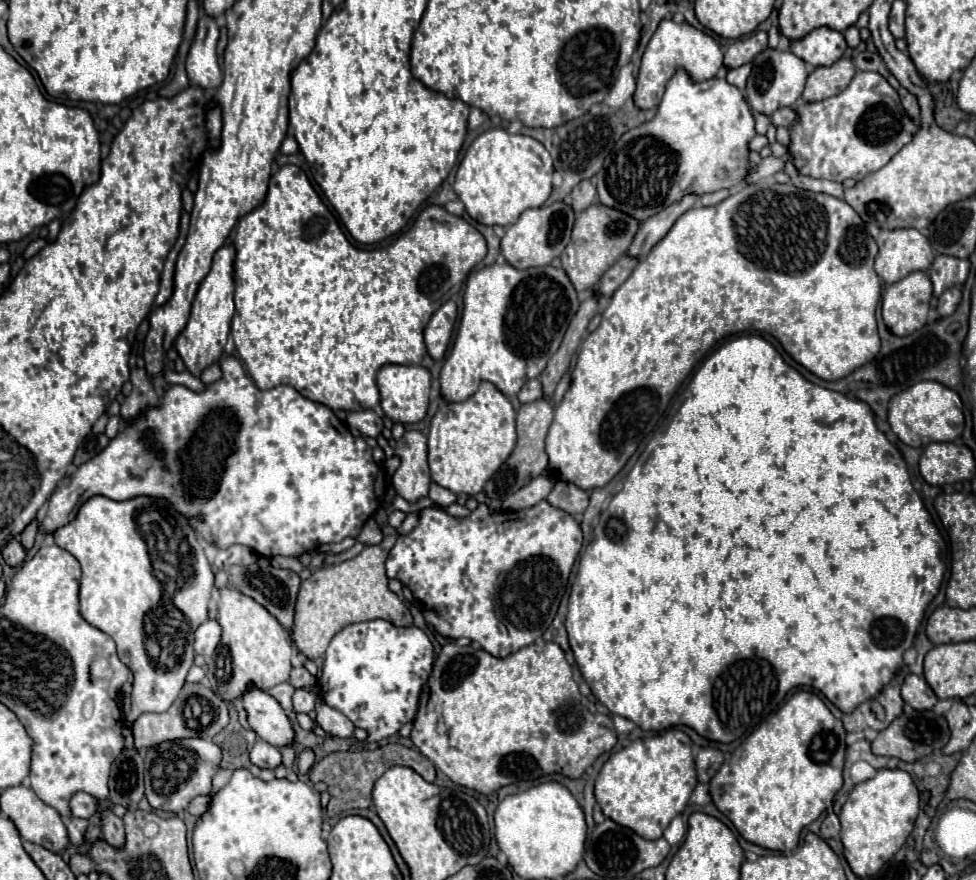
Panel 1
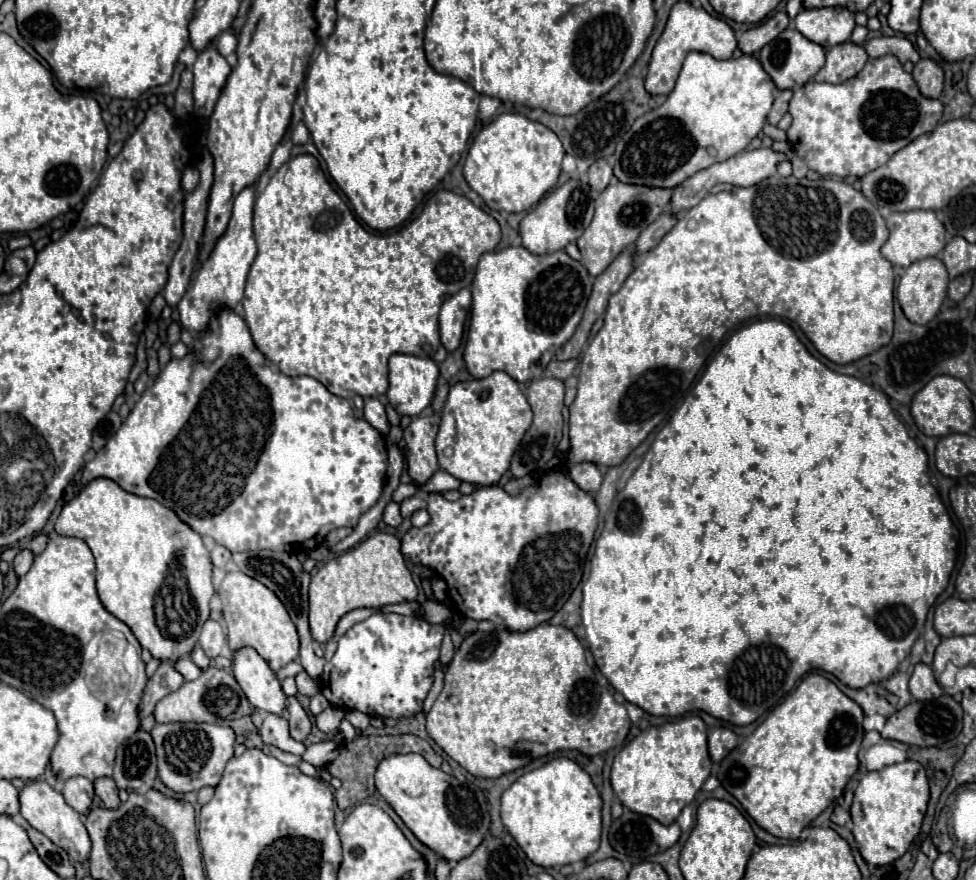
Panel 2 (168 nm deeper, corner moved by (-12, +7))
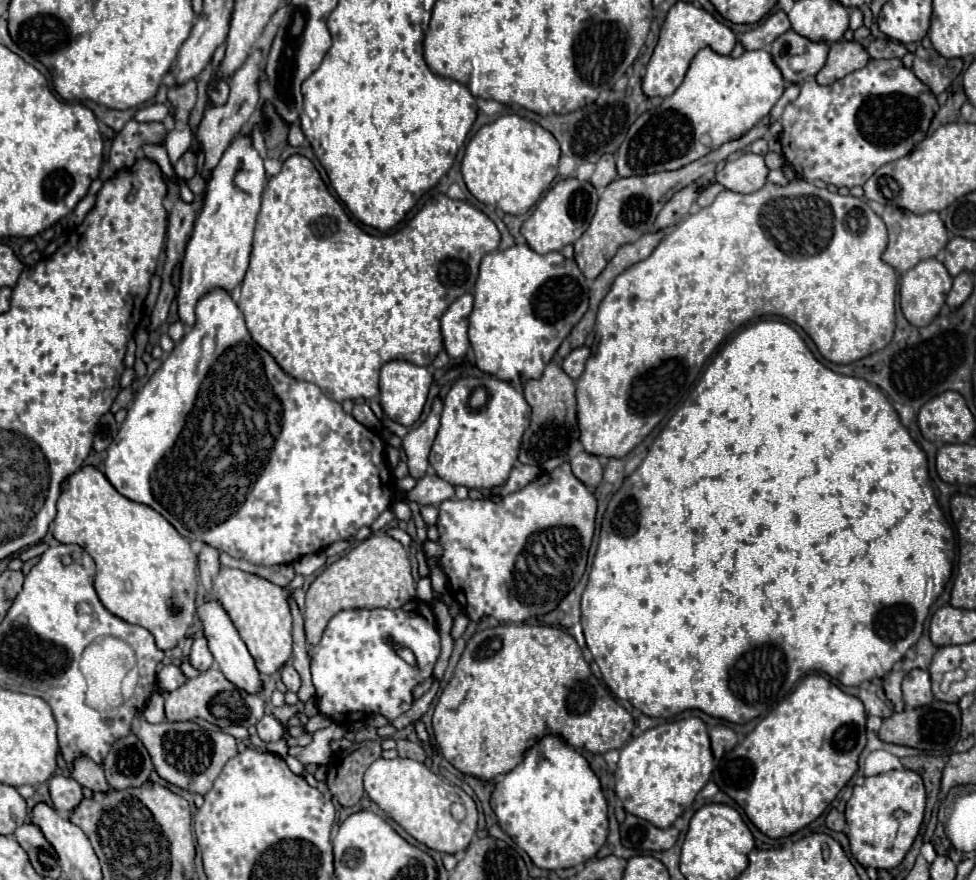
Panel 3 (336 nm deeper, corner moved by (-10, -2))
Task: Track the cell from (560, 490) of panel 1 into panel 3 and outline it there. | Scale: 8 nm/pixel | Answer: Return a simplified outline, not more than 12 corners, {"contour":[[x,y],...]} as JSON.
{"contour":[[580,452],[570,460],[574,476],[588,488],[602,480],[598,456]]}

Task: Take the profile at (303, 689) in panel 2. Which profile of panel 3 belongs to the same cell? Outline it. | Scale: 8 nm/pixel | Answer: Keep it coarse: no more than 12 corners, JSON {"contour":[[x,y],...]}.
{"contour":[[290,662],[282,666],[282,682],[292,692],[300,688],[300,676]]}

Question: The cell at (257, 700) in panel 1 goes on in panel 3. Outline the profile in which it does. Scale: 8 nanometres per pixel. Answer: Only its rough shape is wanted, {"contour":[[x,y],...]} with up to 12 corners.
{"contour":[[218,600],[196,608],[208,648],[238,688],[262,692],[260,672]]}

